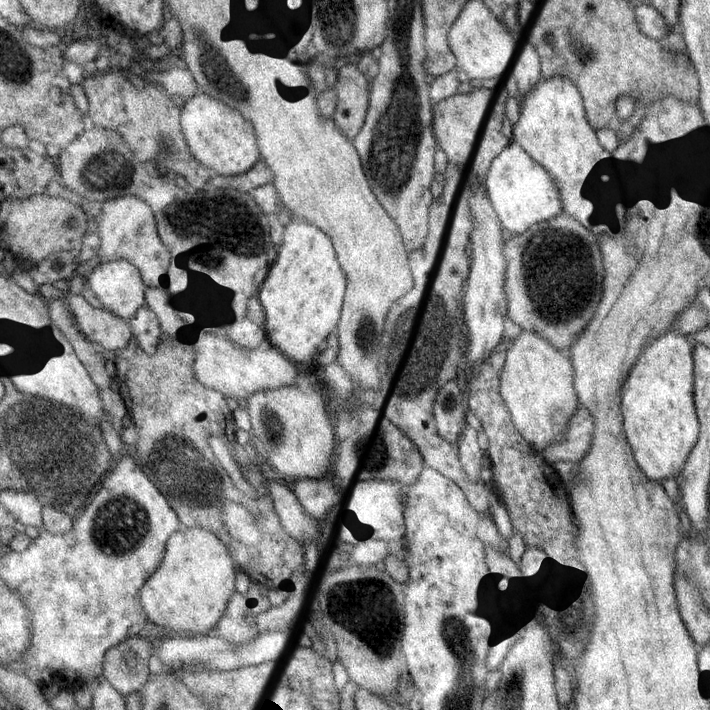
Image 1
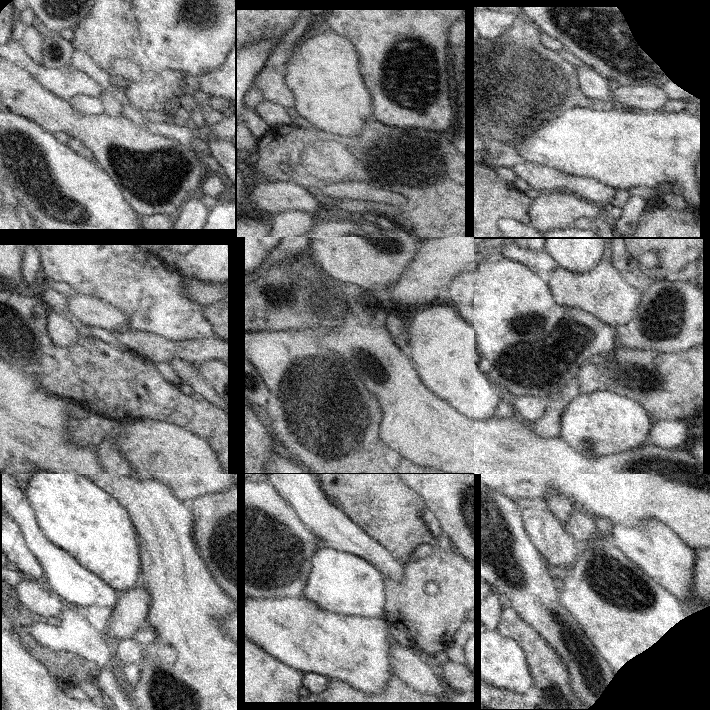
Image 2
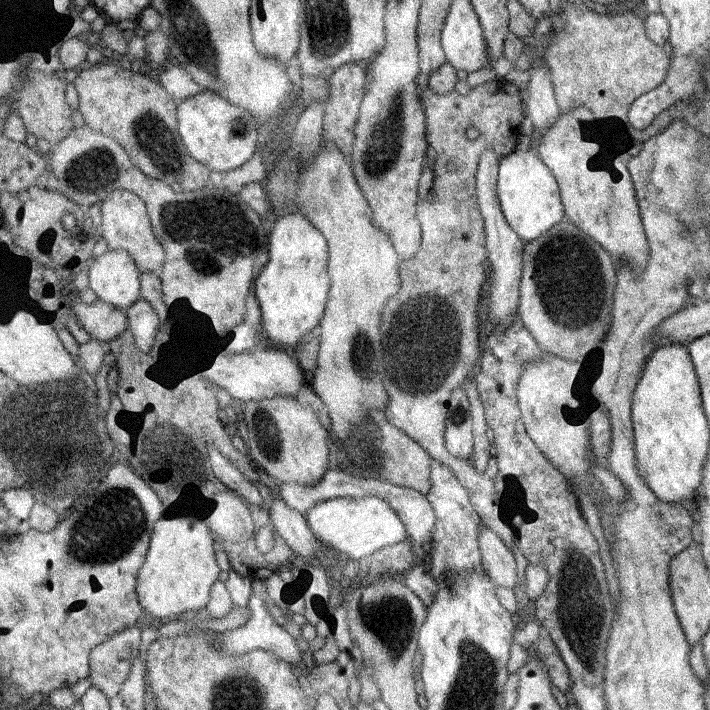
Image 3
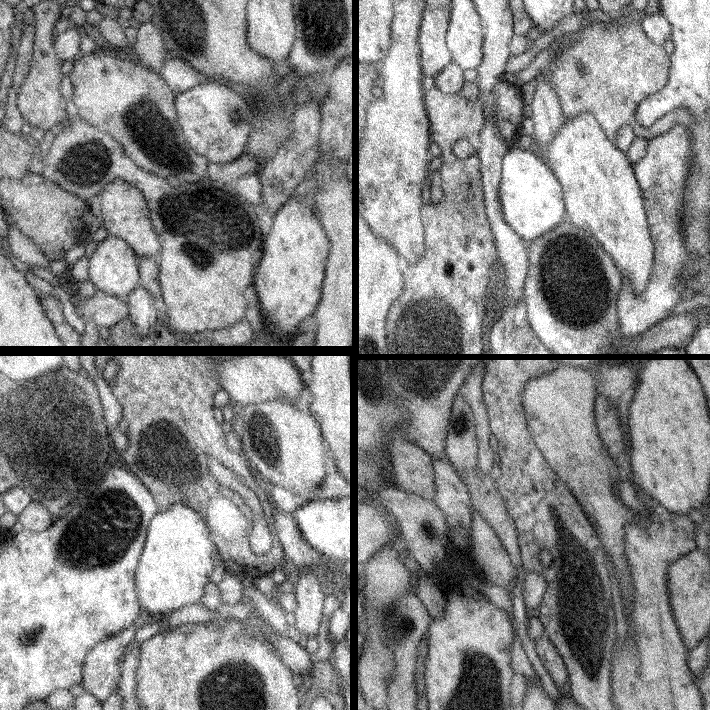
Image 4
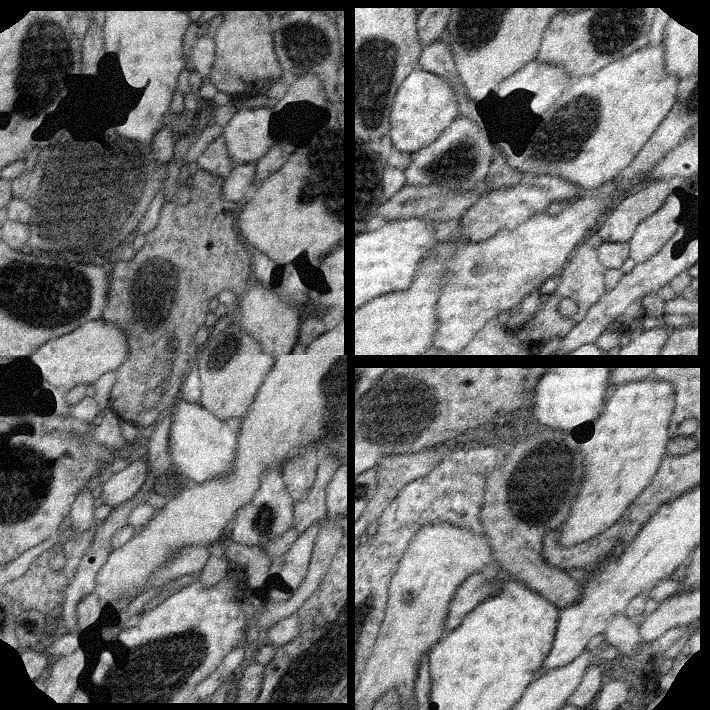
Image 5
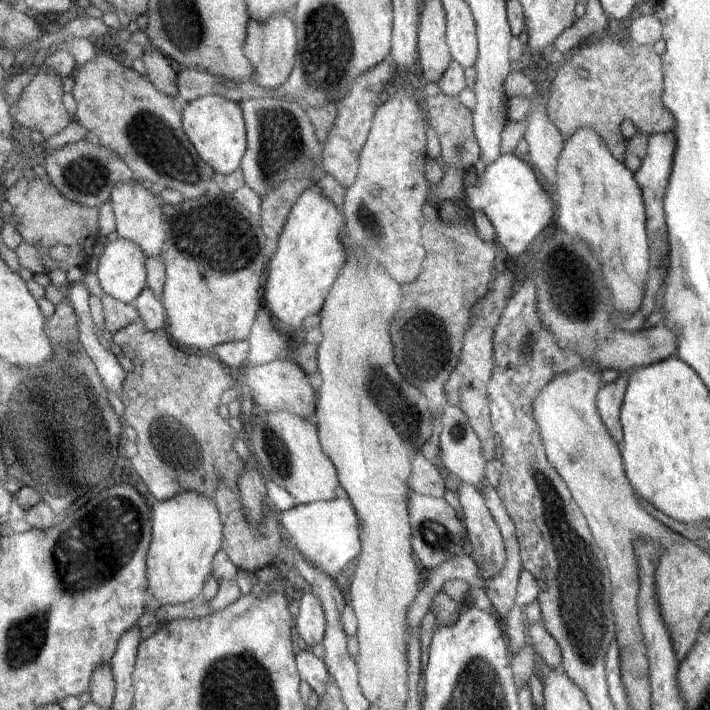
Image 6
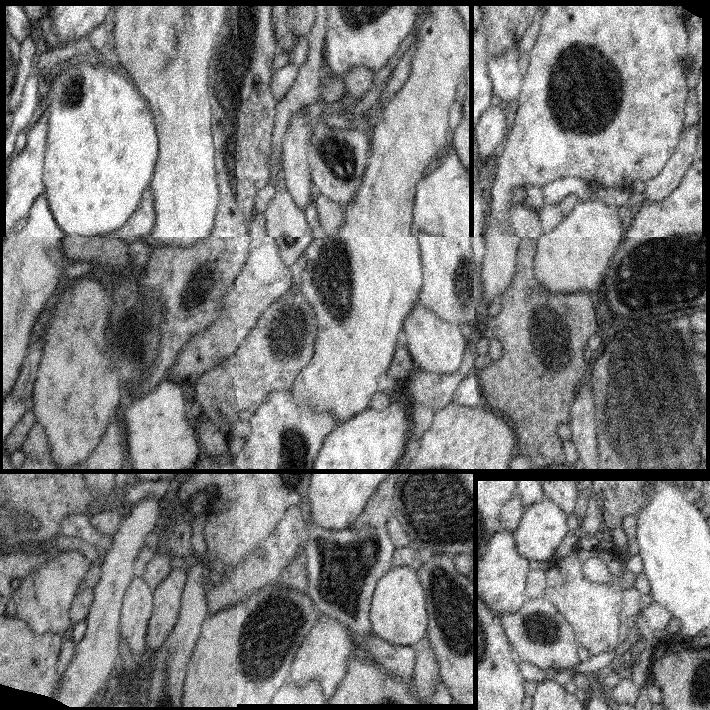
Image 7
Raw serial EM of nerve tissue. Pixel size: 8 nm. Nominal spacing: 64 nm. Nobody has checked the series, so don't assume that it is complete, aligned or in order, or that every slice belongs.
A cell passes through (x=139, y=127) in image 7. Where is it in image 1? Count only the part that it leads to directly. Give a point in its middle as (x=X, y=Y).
(x=657, y=410)

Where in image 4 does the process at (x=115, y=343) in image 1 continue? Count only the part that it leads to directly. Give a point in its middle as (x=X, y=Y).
(x=108, y=310)

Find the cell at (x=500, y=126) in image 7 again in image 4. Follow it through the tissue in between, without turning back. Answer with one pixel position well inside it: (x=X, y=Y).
(x=311, y=610)

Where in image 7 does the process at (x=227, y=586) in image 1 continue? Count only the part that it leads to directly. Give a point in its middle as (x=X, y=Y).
(x=571, y=252)

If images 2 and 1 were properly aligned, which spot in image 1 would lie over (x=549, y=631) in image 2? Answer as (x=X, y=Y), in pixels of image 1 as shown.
(x=417, y=28)

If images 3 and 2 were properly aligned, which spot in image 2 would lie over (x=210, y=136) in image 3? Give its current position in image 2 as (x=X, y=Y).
(x=603, y=418)

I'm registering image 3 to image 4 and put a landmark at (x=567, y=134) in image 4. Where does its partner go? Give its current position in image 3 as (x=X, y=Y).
(x=564, y=135)

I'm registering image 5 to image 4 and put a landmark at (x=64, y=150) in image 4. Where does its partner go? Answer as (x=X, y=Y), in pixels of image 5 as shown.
(x=302, y=20)

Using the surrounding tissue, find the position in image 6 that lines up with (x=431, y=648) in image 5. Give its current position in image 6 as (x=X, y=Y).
(x=624, y=474)

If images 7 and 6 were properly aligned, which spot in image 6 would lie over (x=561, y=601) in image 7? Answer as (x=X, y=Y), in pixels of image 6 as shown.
(x=78, y=210)

